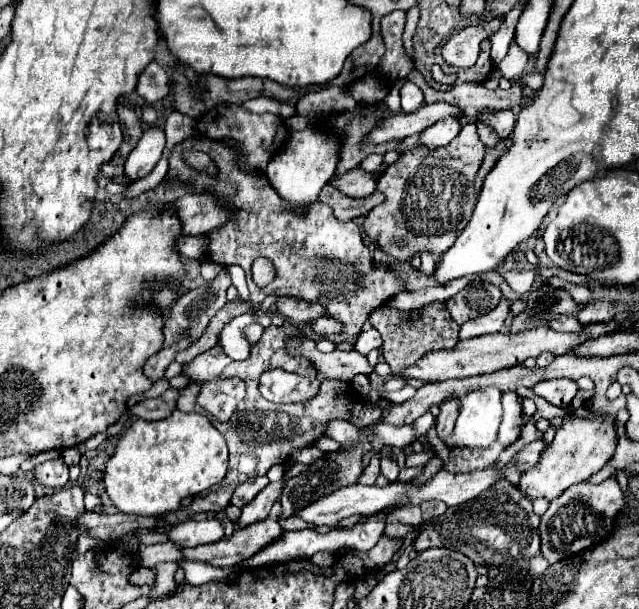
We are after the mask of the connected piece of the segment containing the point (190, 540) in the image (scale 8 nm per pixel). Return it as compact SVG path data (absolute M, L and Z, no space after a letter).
M216 517L206 521L186 521L178 523L168 531L168 539L172 539L180 547L196 547L202 543L216 543L224 537L224 527Z

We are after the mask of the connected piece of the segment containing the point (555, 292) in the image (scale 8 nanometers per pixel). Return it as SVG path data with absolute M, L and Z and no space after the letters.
M552 285L532 289L528 293L526 311L514 317L510 333L516 333L516 329L536 329L540 325L548 327L552 315L578 315L578 305L564 289Z

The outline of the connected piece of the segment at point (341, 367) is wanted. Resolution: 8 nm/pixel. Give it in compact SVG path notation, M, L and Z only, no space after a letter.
M290 339L288 341L290 351L292 353L300 353L304 357L308 357L316 369L318 369L318 379L324 381L328 377L336 377L336 379L344 379L344 381L352 381L352 377L356 375L372 375L374 367L368 363L368 359L356 351L344 353L344 351L332 351L332 353L322 353L316 349L314 341L304 339L304 341L296 341Z

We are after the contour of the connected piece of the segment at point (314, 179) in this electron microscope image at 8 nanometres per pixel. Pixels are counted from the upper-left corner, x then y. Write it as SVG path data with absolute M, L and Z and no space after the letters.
M304 129L288 135L286 145L274 153L266 169L268 181L280 195L286 211L296 211L298 215L304 215L308 205L318 201L322 187L332 179L336 171L338 151L340 151L340 141L316 129Z

